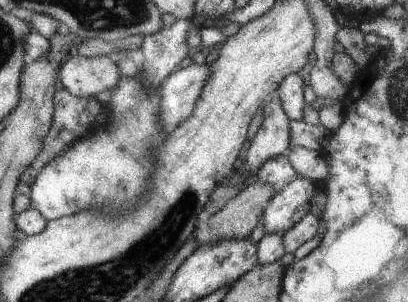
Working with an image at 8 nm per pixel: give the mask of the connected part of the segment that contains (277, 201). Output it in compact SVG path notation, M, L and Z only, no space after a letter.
M295 178L277 189L263 209L259 220L259 224L264 226L265 233L269 231L283 233L302 219L308 212L313 191L313 182L308 178Z

